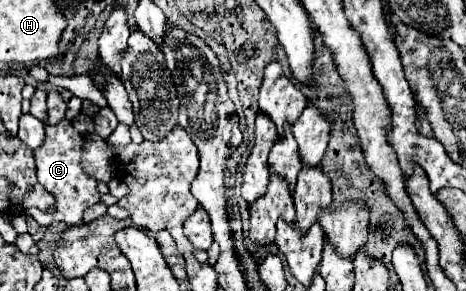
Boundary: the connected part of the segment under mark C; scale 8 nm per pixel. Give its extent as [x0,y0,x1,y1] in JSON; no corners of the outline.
[26,120,100,226]

